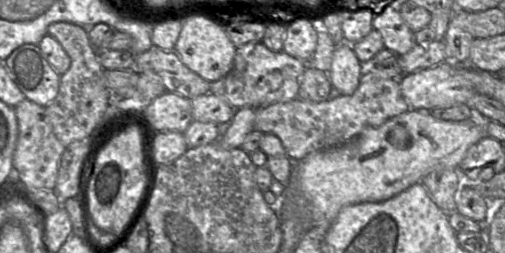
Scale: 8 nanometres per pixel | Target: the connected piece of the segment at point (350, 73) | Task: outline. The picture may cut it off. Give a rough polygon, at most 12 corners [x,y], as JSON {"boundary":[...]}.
{"boundary":[[351,44],[336,45],[328,74],[342,95],[356,91],[366,65]]}

